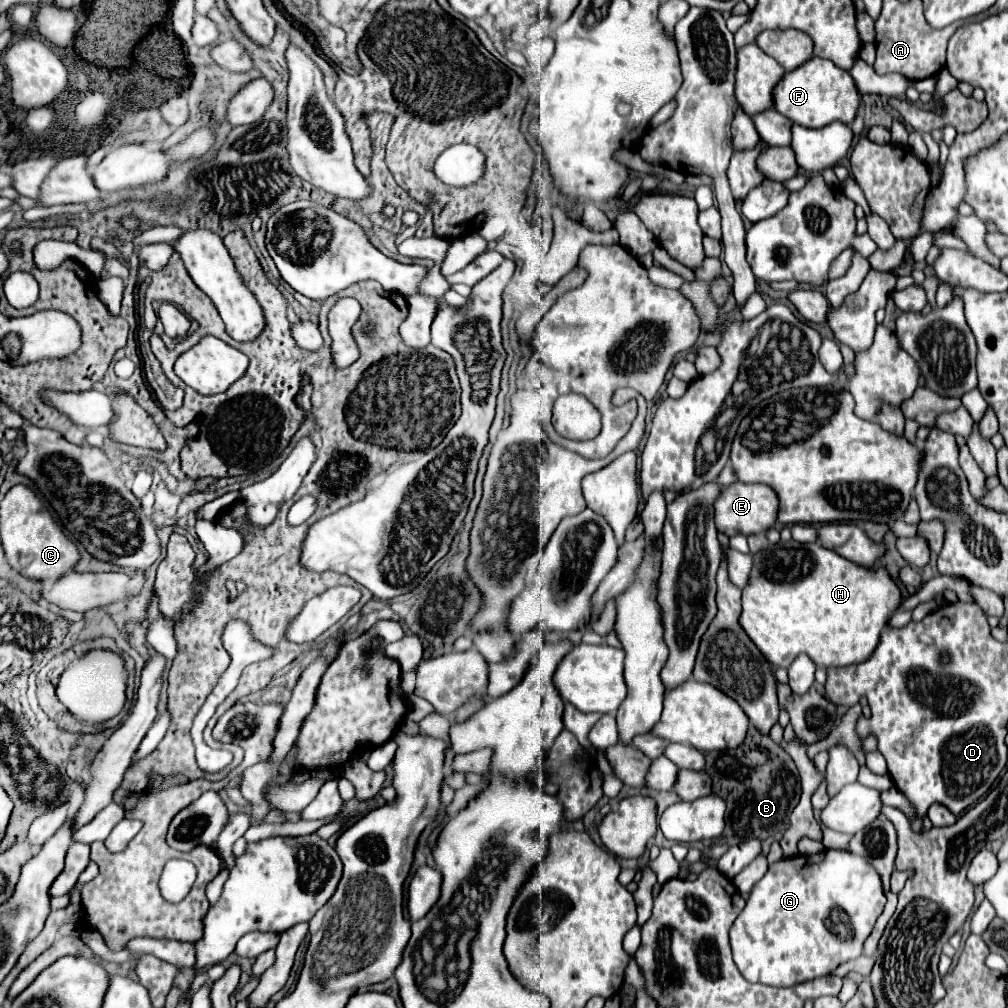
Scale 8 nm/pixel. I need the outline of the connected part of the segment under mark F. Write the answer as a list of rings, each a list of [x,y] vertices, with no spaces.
[[[812,58],[800,68],[788,72],[774,90],[774,108],[804,128],[824,128],[834,120],[852,124],[860,106],[862,96],[850,72],[838,68],[826,58]]]

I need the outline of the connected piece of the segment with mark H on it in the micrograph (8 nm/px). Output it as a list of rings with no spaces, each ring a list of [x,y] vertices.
[[[796,540],[778,542],[758,554],[752,554],[754,566],[750,584],[742,590],[740,624],[766,660],[774,666],[788,668],[798,654],[808,654],[818,668],[852,666],[868,660],[880,642],[880,632],[888,626],[890,616],[902,606],[902,592],[884,566],[860,568],[818,542],[800,544]]]

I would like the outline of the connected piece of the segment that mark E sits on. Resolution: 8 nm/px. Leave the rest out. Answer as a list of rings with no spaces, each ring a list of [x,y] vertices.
[[[730,484],[722,490],[720,498],[716,500],[716,528],[724,532],[726,536],[752,536],[766,532],[776,524],[776,512],[778,512],[778,498],[776,492],[764,484]]]

